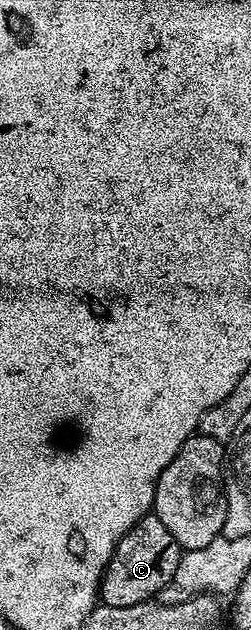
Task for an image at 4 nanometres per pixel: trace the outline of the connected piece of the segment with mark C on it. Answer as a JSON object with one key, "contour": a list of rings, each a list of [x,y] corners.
{"contour":[[[153,512],[147,514],[116,544],[106,570],[102,573],[101,605],[128,608],[132,604],[157,599],[168,580],[176,576],[176,564],[180,564],[183,553],[176,536],[172,536],[172,532],[160,524]]]}

